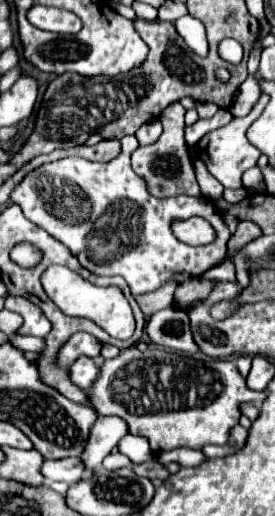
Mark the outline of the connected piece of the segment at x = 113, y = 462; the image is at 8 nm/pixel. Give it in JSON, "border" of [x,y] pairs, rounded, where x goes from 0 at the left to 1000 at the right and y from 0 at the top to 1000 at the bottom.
{"border":[[[415,874],[415,878],[400,878],[385,890],[378,890],[378,905],[385,909],[436,909],[436,905],[465,905],[473,901],[473,890],[465,886],[451,886],[444,878],[429,878],[429,874]]]}

